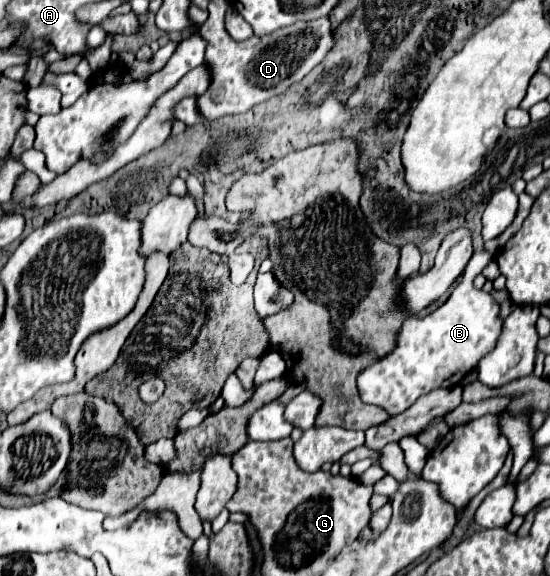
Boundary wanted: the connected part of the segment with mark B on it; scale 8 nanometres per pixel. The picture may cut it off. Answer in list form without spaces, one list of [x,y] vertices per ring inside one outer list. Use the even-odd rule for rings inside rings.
[[[487,251],[475,252],[462,282],[438,310],[426,318],[408,318],[404,322],[394,352],[380,358],[358,376],[359,395],[364,403],[383,406],[390,415],[401,413],[430,390],[458,386],[458,382],[478,366],[478,360],[494,350],[504,324],[500,304],[492,294],[476,290],[472,284],[491,258]]]

